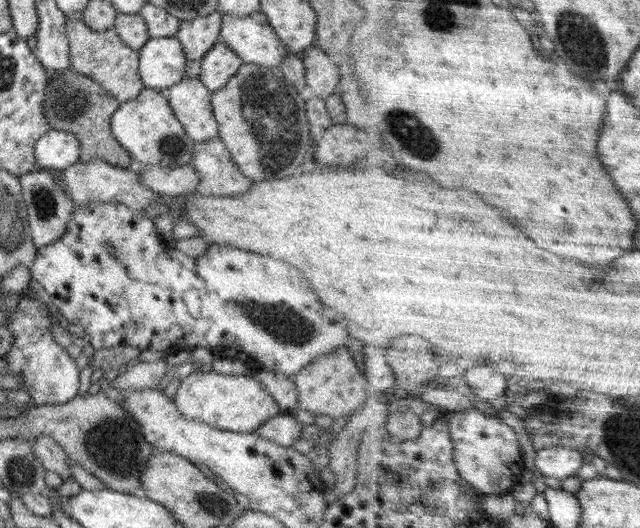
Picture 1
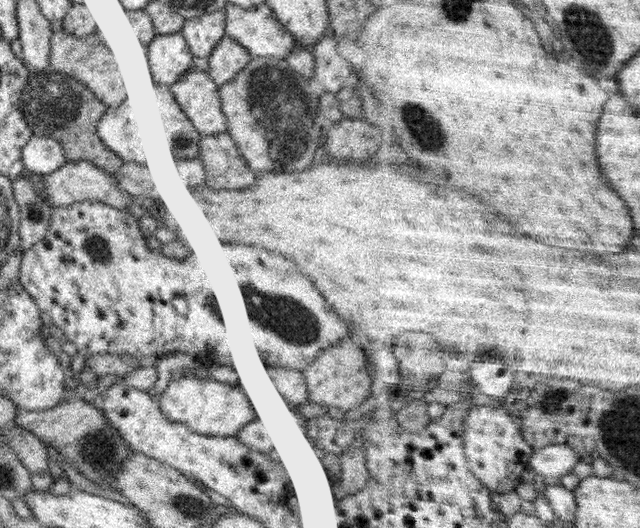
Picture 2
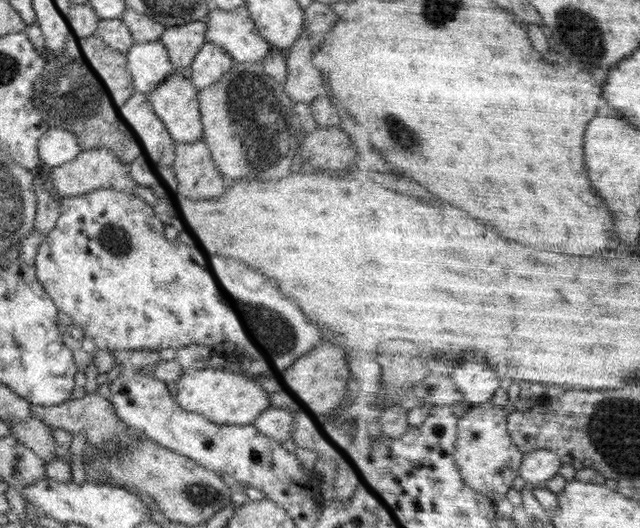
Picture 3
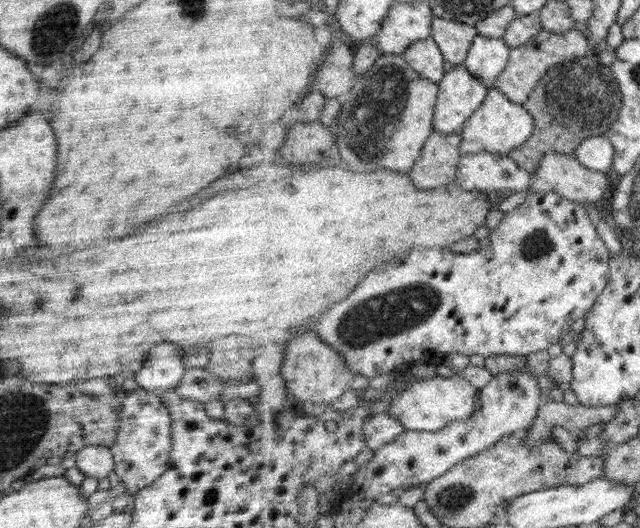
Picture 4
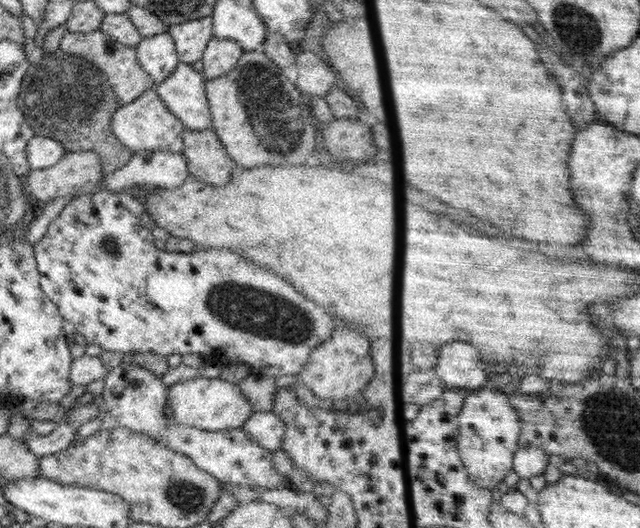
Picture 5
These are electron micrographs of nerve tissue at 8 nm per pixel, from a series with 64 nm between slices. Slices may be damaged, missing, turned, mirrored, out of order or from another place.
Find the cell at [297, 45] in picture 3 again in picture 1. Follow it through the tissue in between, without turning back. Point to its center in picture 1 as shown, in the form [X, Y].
[322, 76]

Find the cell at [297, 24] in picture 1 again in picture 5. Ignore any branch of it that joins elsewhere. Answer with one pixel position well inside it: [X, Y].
[284, 9]

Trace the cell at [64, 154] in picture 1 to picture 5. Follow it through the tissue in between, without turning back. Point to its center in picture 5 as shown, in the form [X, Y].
[42, 153]

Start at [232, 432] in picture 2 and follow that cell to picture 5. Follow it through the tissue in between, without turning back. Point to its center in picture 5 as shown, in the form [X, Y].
[215, 404]

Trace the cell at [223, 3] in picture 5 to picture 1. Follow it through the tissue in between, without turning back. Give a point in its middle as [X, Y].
[252, 38]

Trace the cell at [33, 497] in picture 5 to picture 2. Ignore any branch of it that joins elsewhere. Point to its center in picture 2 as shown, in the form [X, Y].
[97, 522]

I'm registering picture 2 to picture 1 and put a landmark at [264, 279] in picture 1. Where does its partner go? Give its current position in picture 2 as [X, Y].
[274, 275]

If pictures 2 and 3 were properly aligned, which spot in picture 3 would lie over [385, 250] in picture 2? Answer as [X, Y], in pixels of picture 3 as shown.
[370, 258]

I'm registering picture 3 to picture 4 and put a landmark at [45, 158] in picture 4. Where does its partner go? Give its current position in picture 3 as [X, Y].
[591, 160]

